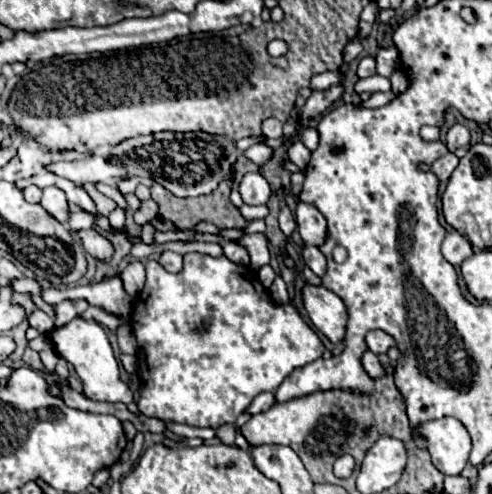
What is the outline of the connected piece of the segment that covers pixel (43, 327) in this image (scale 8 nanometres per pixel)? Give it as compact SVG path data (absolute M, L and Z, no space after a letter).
M35 310L27 320L29 320L29 324L33 328L37 328L43 334L47 334L47 332L51 332L55 328L55 320L51 316L47 316L45 312L41 312L41 310Z

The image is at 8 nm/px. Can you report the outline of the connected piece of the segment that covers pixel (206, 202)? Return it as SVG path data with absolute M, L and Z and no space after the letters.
M229 178L223 182L223 188L215 190L215 192L209 194L209 196L199 196L199 198L177 198L177 196L173 196L171 192L167 192L167 190L165 190L163 186L159 186L159 184L151 186L151 196L153 196L153 200L159 204L159 216L171 220L171 222L173 222L177 228L181 228L181 230L189 230L189 228L193 228L193 226L195 226L197 222L201 222L201 220L213 222L213 224L215 224L217 228L221 228L221 230L247 226L247 220L245 220L245 218L241 216L241 212L229 202L229 192L231 192L231 180L229 180Z

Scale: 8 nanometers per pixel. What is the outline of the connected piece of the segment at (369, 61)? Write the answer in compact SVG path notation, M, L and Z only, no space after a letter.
M371 56L361 58L359 68L357 68L357 76L367 78L367 76L373 76L373 74L375 74L375 58L371 58Z

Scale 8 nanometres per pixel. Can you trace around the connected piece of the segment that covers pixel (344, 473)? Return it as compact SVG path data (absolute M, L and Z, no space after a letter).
M349 454L339 456L337 462L335 462L335 476L337 476L337 478L349 478L351 472L353 472L353 468L355 468L353 456L349 456Z

